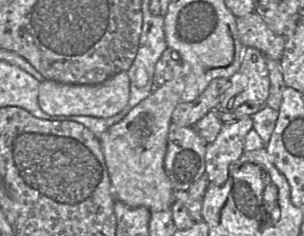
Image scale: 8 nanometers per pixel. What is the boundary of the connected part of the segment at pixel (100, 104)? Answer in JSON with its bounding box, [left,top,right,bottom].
[38,71,129,118]

